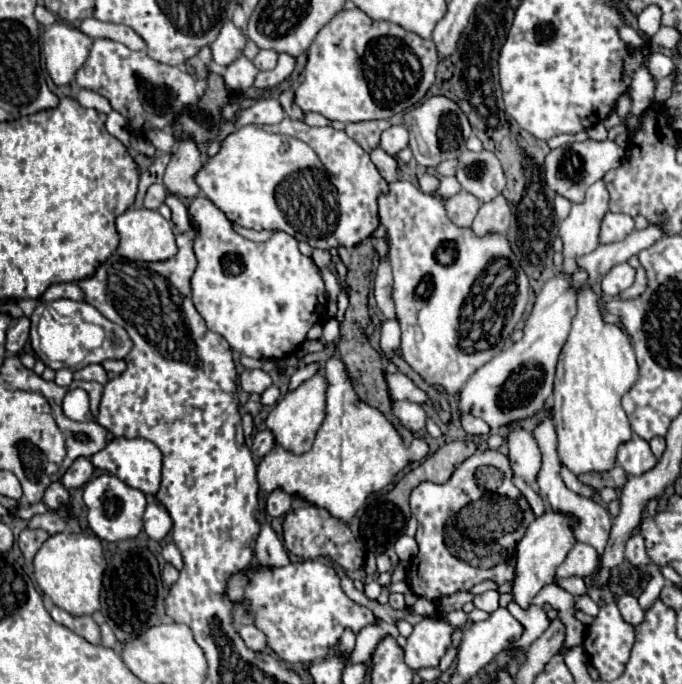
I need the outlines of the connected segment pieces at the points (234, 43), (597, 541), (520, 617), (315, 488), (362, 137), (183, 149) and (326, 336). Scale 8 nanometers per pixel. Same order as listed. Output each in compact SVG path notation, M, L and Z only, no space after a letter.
M232 22L224 24L220 36L210 44L214 62L220 66L232 64L242 54L244 46L246 46L246 36Z
M544 418L532 432L534 440L538 442L538 448L540 448L540 454L542 454L542 468L536 476L536 484L540 488L540 494L546 498L550 510L554 512L560 512L564 516L572 516L578 520L576 526L572 526L574 530L574 536L578 542L584 542L584 544L590 544L592 548L596 548L598 554L604 552L604 546L606 546L606 540L608 540L608 524L612 524L606 508L602 508L602 504L594 502L594 500L588 500L588 498L582 498L578 496L576 492L568 490L560 478L560 458L556 454L556 430L554 430L554 422L552 418Z
M510 602L508 604L508 610L510 610L510 614L524 626L524 634L522 634L522 638L518 640L518 642L514 642L514 644L510 644L510 650L514 652L514 650L522 650L522 652L526 652L526 648L548 628L548 618L546 618L546 612L540 608L540 606L530 606L528 610L522 610L518 604L514 604L514 602Z
M338 356L328 358L324 372L328 378L326 418L316 432L312 448L306 454L292 454L276 444L272 452L260 460L260 472L256 468L256 476L260 488L266 492L282 488L292 496L328 510L342 522L350 522L372 492L386 488L400 470L424 456L416 454L414 444L410 450L404 446L402 436L380 410L360 402Z
M370 120L370 122L356 122L356 124L346 124L344 132L356 140L366 152L372 152L374 148L380 146L380 134L390 128L392 124L388 120Z
M190 136L180 138L172 154L172 160L166 168L164 186L168 188L168 192L180 198L194 198L200 194L200 188L194 180L200 168L202 168L202 154L196 148L196 142Z
M332 318L332 320L328 320L326 324L324 324L324 332L322 332L322 342L326 342L326 344L330 344L330 342L336 342L340 338L340 324Z

